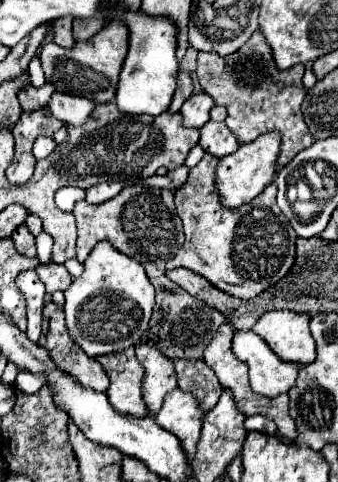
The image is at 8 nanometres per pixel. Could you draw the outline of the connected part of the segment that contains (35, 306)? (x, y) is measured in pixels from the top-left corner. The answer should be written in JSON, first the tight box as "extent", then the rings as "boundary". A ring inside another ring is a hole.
{"extent":[17,269,45,343],"boundary":[[[31,269],[17,277],[17,287],[21,289],[27,304],[27,337],[37,343],[42,333],[42,311],[44,307],[45,285]]]}

